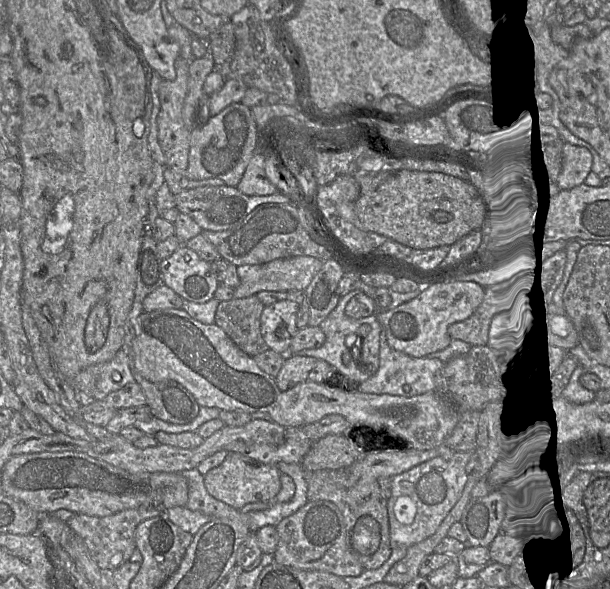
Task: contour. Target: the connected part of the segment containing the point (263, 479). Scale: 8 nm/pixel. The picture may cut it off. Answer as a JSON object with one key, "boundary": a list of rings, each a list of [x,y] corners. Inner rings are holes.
{"boundary":[[[230,452],[220,465],[204,475],[204,485],[215,499],[240,510],[248,503],[274,502],[281,489],[280,474],[277,464],[264,464],[238,452]]]}

